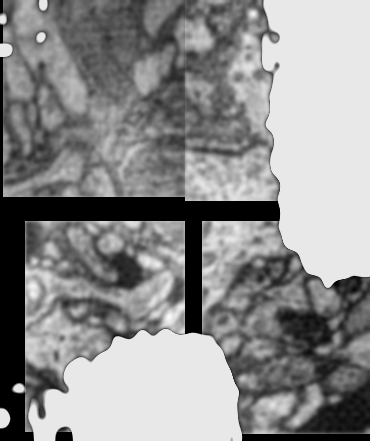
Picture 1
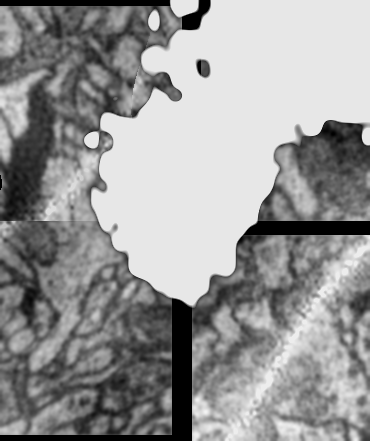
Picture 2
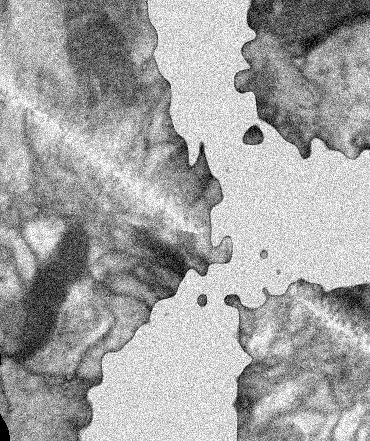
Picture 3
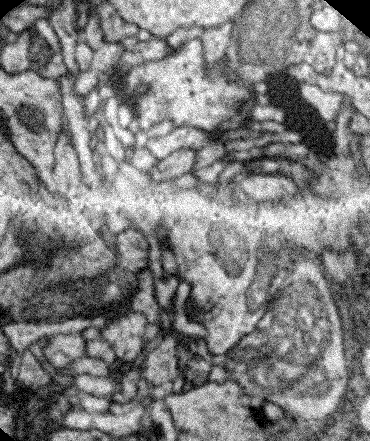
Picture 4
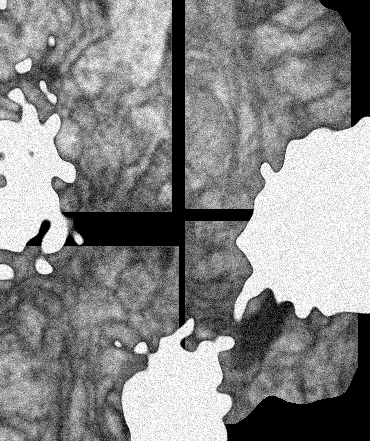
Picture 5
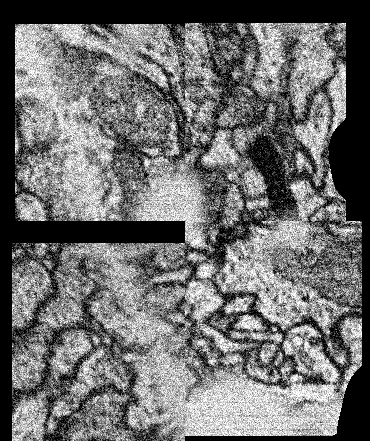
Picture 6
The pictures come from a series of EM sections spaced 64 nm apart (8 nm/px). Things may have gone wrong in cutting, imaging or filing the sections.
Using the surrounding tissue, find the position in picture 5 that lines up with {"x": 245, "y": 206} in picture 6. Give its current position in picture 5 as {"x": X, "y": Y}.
{"x": 222, "y": 304}

